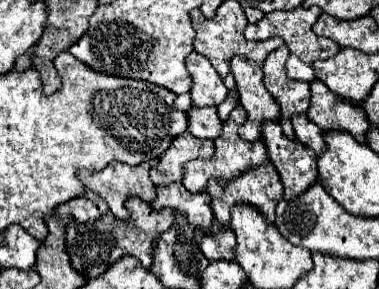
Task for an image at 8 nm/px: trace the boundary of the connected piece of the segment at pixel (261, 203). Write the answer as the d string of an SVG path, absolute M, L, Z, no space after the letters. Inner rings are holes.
M270 163L246 171L242 177L230 181L226 187L220 187L220 185L216 183L216 179L212 179L212 181L208 183L208 189L206 189L206 191L208 191L208 195L212 197L212 205L210 205L210 207L212 207L212 213L214 213L214 217L220 221L220 225L224 225L224 227L230 223L230 207L234 207L234 205L238 205L238 203L256 207L270 223L274 223L274 221L276 221L274 209L276 209L278 201L282 201L282 197L284 197L282 181L280 181L276 169L274 169Z

